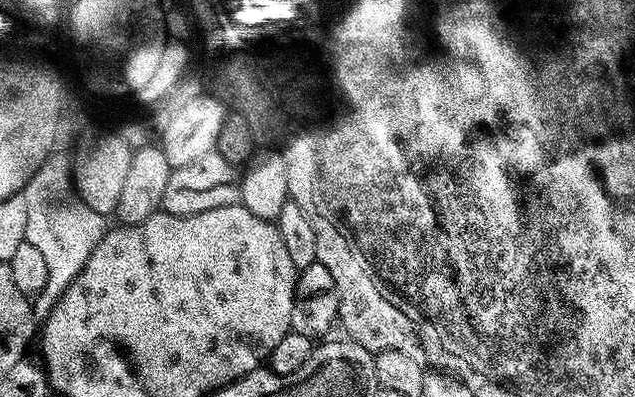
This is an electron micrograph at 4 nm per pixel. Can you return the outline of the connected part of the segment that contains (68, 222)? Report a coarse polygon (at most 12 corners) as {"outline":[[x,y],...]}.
{"outline":[[53,152],[23,187],[25,236],[49,268],[42,320],[93,256],[104,215]]}

